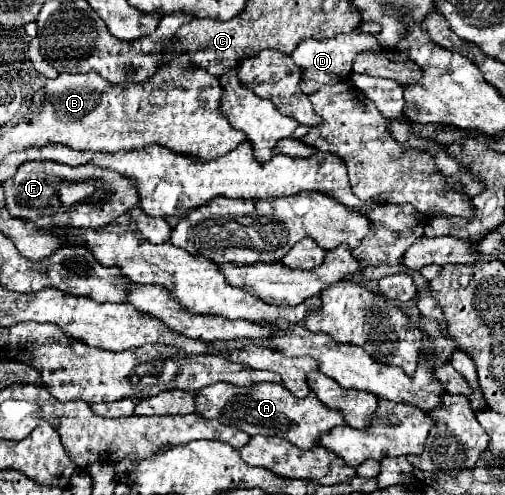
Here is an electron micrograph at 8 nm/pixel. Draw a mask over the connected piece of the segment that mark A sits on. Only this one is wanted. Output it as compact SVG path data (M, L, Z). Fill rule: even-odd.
M214 383L196 395L196 413L208 419L228 423L248 435L276 435L296 443L296 447L314 447L318 437L330 429L344 425L344 417L336 409L324 407L314 395L296 399L278 383L256 383L252 387L232 387L230 383Z

